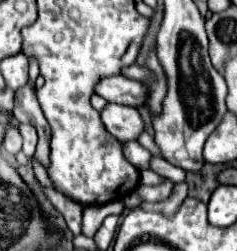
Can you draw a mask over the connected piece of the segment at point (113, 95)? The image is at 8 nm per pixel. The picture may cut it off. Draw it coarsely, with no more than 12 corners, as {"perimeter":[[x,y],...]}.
{"perimeter":[[124,76],[102,78],[96,94],[132,108],[148,104],[148,86]]}

